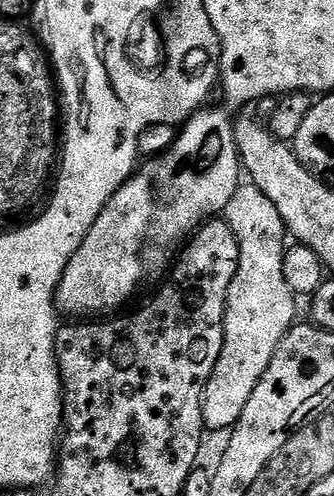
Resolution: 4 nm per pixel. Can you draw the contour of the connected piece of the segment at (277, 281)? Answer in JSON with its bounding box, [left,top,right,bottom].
[202,186,297,432]

